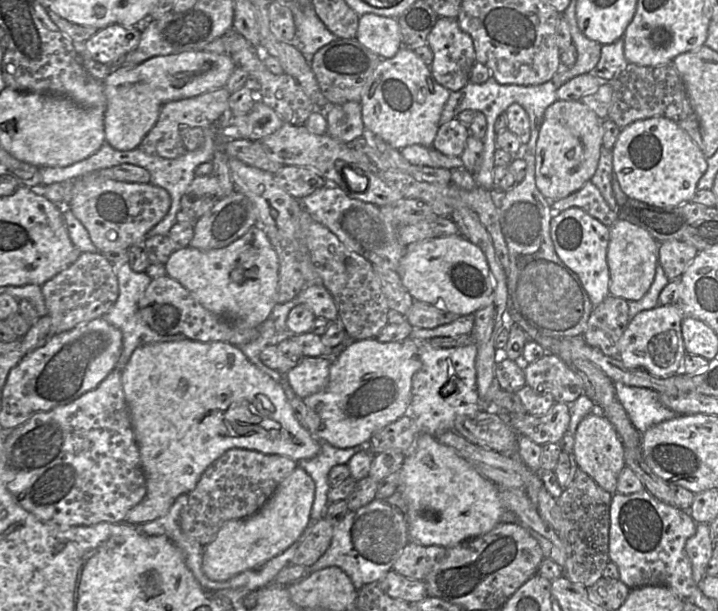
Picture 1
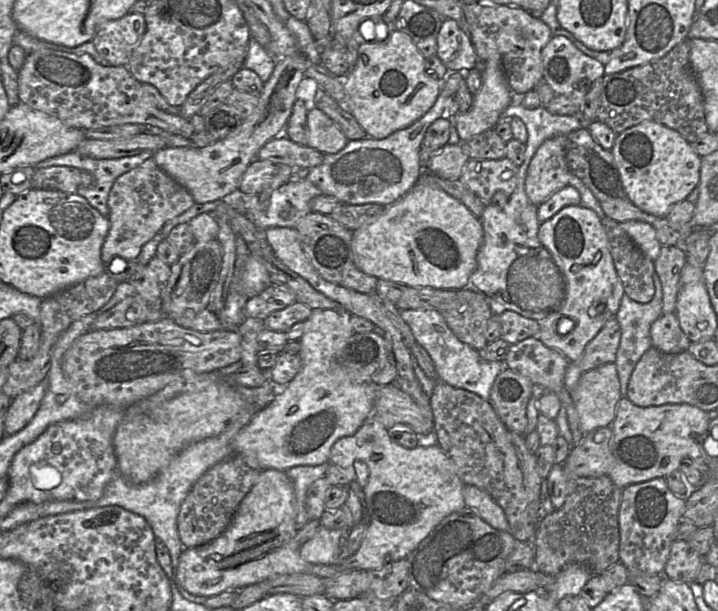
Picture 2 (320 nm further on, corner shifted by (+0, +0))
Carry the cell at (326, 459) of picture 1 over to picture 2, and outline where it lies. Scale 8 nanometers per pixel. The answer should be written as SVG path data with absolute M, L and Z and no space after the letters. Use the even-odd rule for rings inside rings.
M327 462L313 466L296 466L285 471L295 489L297 502L296 532L309 521L305 506L307 490L313 482L325 476L329 464Z

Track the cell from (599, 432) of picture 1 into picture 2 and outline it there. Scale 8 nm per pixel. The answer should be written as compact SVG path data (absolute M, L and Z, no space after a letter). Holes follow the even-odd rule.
M580 205L567 206L540 224L538 238L551 253L566 282L566 296L561 307L538 321L538 338L544 345L561 352L570 363L577 361L586 345L611 319L616 318L624 288L617 275L608 247L608 237L595 211Z

